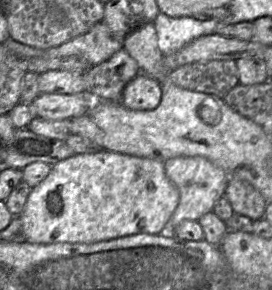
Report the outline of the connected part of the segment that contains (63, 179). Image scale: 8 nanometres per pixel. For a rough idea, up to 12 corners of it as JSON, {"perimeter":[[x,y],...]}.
{"perimeter":[[108,150],[52,165],[27,242],[168,232],[163,160]]}

